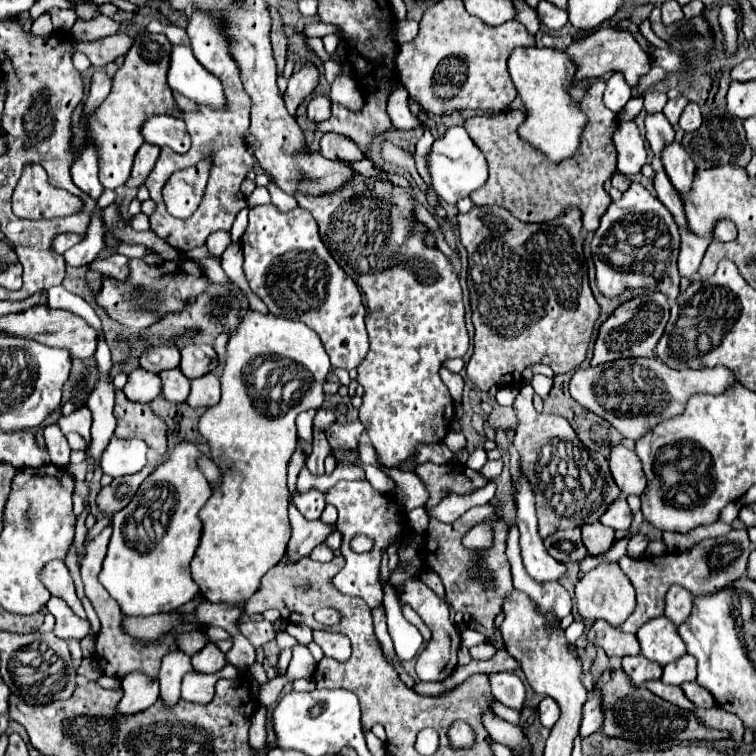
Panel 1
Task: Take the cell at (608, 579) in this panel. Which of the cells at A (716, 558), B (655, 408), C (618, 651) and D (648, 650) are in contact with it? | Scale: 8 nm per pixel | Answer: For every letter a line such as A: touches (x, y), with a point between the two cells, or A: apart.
A: touches (633, 589)
B: apart
C: touches (606, 622)
D: apart

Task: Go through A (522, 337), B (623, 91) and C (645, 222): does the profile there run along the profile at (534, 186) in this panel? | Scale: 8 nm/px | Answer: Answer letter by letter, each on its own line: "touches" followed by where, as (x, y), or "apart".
A: touches (536, 222)
B: touches (604, 103)
C: touches (602, 216)

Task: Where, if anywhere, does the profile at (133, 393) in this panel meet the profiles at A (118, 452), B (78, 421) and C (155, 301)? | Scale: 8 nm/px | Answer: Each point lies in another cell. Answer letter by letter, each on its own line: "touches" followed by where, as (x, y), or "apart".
A: apart
B: apart
C: apart

